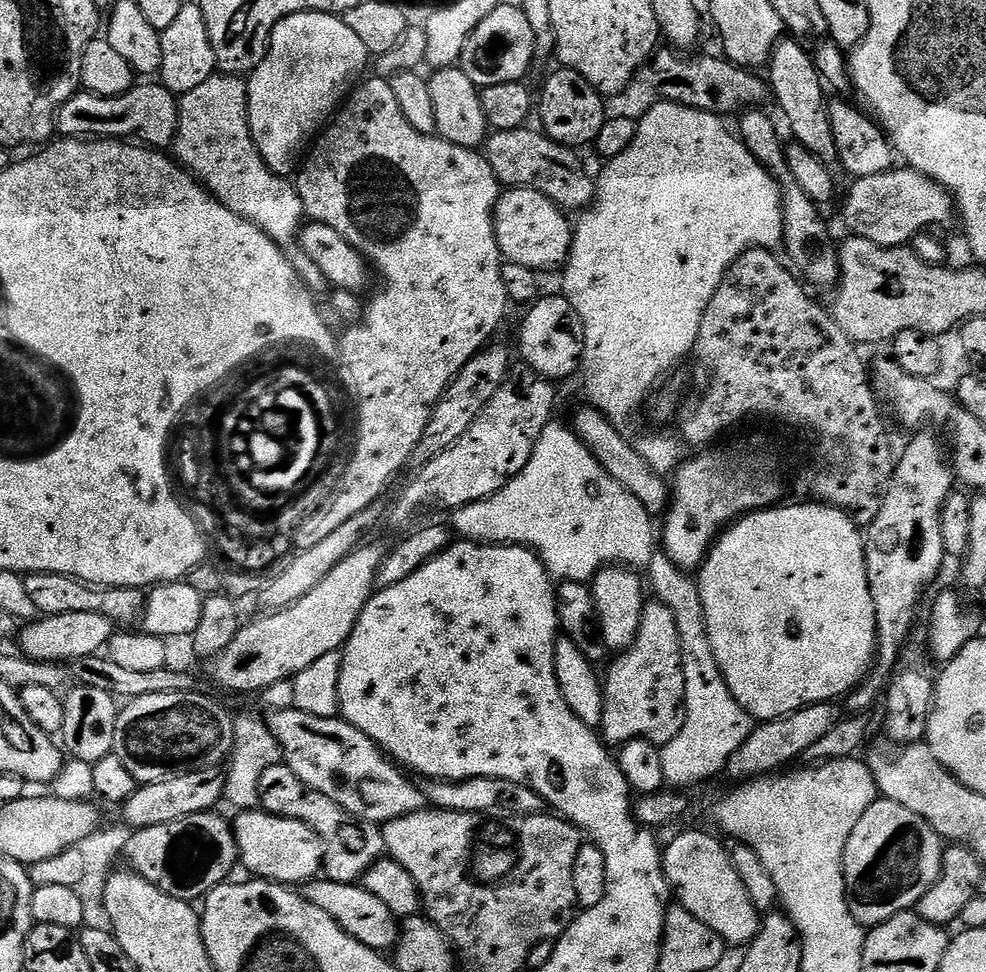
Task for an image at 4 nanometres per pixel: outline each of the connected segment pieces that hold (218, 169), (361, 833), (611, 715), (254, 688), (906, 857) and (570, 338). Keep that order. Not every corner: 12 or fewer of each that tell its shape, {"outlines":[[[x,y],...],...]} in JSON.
{"outlines":[[[248,85],[178,100],[174,156],[292,261],[306,215],[248,125]],[[285,763],[262,770],[263,811],[320,835],[327,879],[357,883],[385,855],[350,814]],[[645,603],[602,676],[612,746],[669,744],[684,721],[678,622]],[[365,542],[318,586],[241,627],[211,661],[263,693],[340,652],[385,549]],[[877,798],[844,851],[848,908],[875,926],[940,877],[940,835]],[[541,295],[520,324],[519,359],[546,380],[576,376],[582,318]]]}

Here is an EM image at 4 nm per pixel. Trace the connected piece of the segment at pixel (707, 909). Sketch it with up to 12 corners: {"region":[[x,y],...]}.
{"region":[[684,832],[664,877],[725,945],[751,944],[761,912],[727,847]]}

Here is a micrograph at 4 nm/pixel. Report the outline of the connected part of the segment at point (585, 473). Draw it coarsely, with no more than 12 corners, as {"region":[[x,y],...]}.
{"region":[[567,423],[502,490],[455,509],[556,582],[647,569],[654,518]]}

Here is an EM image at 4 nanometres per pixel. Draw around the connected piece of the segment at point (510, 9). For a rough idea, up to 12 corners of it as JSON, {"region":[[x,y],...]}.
{"region":[[502,2],[468,35],[458,67],[481,89],[523,81],[534,30]]}

